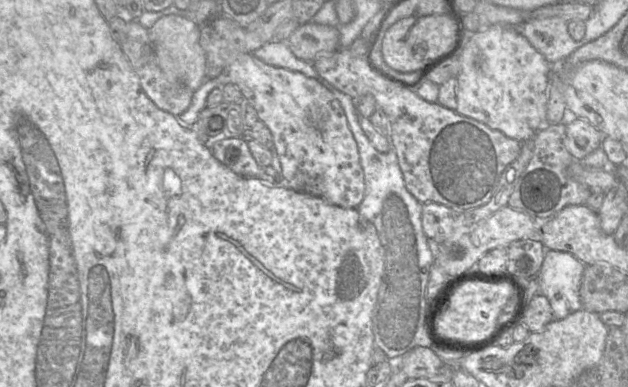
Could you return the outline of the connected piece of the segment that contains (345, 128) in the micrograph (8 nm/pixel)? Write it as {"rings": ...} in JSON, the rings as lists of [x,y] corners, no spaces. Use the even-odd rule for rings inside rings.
{"rings":[[[252,53],[239,55],[226,69],[228,81],[242,92],[272,133],[281,165],[284,186],[322,198],[342,208],[357,208],[365,195],[365,175],[358,146],[339,100],[319,81],[299,71],[266,64]]]}

